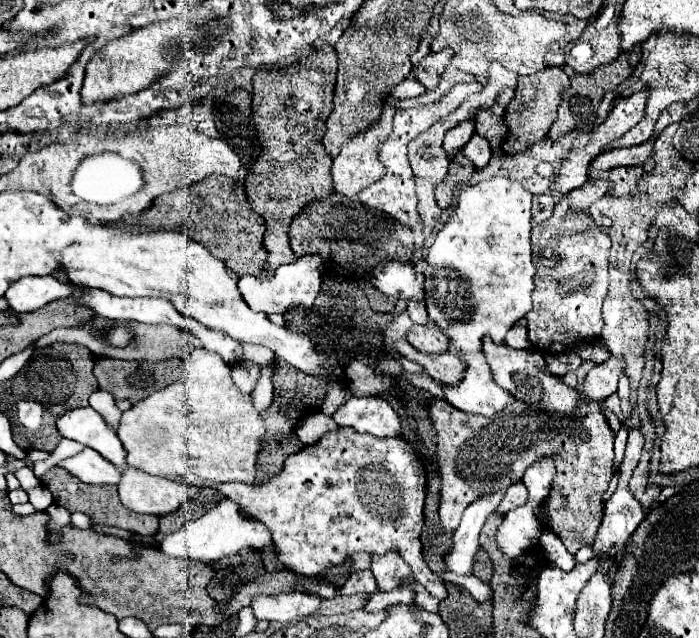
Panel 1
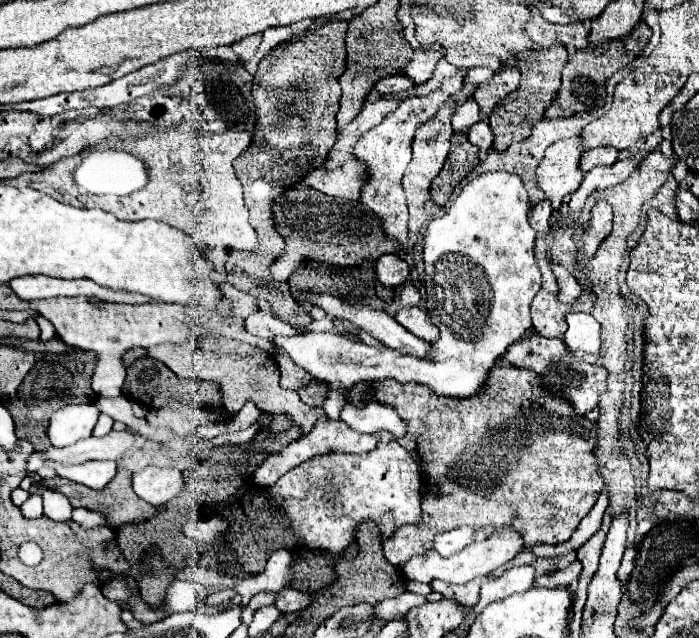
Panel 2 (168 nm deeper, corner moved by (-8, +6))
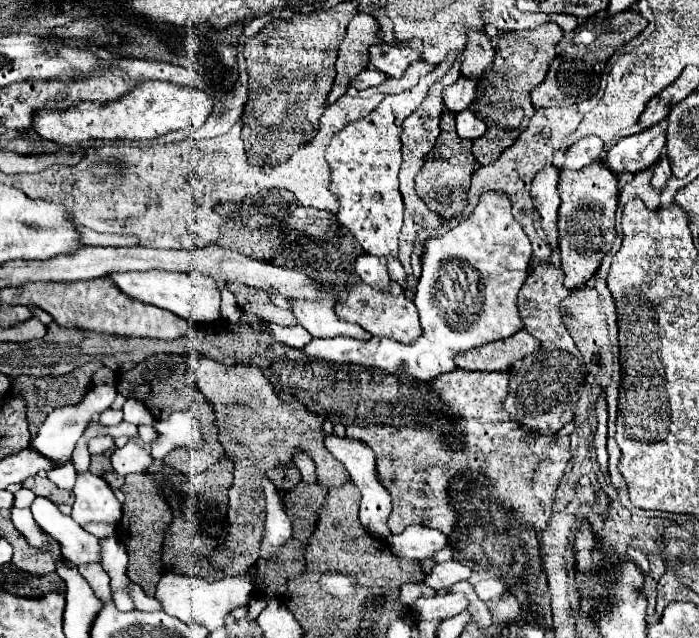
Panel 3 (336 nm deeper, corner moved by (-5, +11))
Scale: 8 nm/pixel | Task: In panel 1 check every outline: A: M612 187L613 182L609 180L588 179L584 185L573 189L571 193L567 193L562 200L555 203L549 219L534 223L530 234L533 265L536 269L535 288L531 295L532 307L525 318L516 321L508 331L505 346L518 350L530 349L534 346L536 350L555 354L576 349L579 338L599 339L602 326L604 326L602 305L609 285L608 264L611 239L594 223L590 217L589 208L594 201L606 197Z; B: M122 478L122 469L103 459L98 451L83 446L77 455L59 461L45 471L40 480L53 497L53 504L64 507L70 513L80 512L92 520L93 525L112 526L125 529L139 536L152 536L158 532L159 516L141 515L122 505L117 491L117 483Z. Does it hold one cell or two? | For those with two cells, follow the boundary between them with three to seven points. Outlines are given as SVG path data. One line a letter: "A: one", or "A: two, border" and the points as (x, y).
A: two, border (525, 318), (527, 336), (532, 345)
B: two, border (56, 466), (65, 468), (74, 477), (87, 484), (111, 483), (116, 486)

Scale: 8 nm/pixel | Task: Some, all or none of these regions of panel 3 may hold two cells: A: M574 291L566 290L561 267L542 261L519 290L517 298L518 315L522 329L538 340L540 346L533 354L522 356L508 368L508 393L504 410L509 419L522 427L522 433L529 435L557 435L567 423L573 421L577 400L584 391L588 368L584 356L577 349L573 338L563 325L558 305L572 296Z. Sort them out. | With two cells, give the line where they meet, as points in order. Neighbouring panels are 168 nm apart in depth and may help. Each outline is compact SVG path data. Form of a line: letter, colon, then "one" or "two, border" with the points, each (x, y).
A: one

